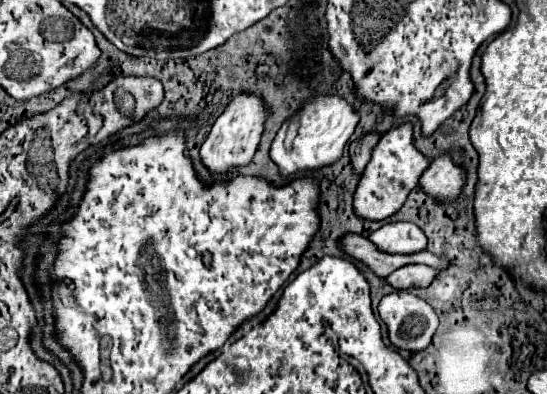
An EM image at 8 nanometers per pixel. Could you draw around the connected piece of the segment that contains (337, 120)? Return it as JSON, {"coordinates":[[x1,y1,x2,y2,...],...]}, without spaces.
{"coordinates":[[338,96,314,98,314,100,306,102,306,106,302,108,302,112,298,116,300,116,300,120,298,120,300,126,298,126,298,134,294,136,294,140,290,144,286,142,286,132,288,132,288,124,290,124,290,120,286,120,272,142,270,158,278,166,280,176,292,176,302,170,320,170,324,166,334,164,342,156,344,144,348,142,348,138,352,136,352,132,358,124,358,114,354,112,354,108]]}

